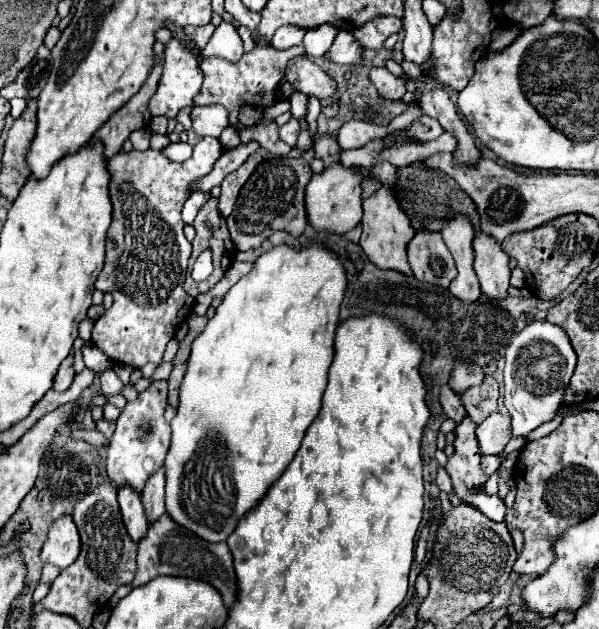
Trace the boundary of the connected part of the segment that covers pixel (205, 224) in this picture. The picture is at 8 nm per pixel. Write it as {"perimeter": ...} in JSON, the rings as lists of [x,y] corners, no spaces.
{"perimeter":[[[211,198],[203,210],[197,214],[195,222],[193,222],[195,230],[197,230],[197,236],[193,240],[193,254],[191,254],[191,264],[195,262],[195,258],[203,252],[203,250],[211,250],[213,252],[213,260],[215,260],[215,270],[225,270],[225,260],[231,260],[231,258],[225,258],[225,250],[227,250],[227,222],[225,218],[219,214],[217,210],[217,198]]]}

